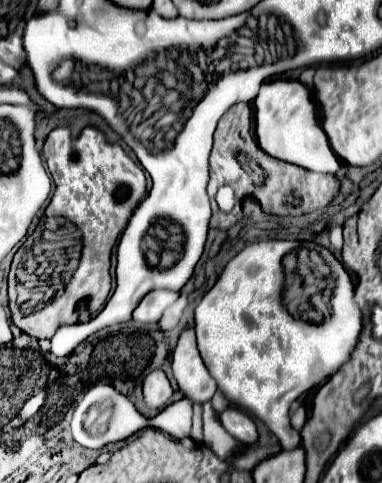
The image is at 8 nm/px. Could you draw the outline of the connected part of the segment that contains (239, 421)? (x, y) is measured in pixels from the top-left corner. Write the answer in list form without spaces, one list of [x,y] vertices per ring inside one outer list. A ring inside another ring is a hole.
[[[227,408],[225,412],[219,414],[223,428],[241,444],[255,444],[259,434],[257,434],[257,426],[251,420],[249,414],[245,414],[239,408]]]

